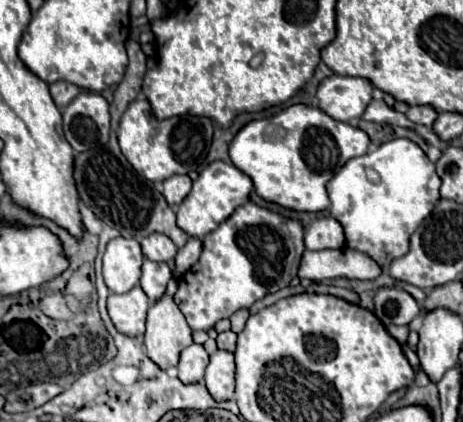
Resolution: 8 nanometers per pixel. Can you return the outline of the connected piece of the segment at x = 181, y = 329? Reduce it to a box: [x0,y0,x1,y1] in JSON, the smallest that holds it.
[146,280,192,370]

